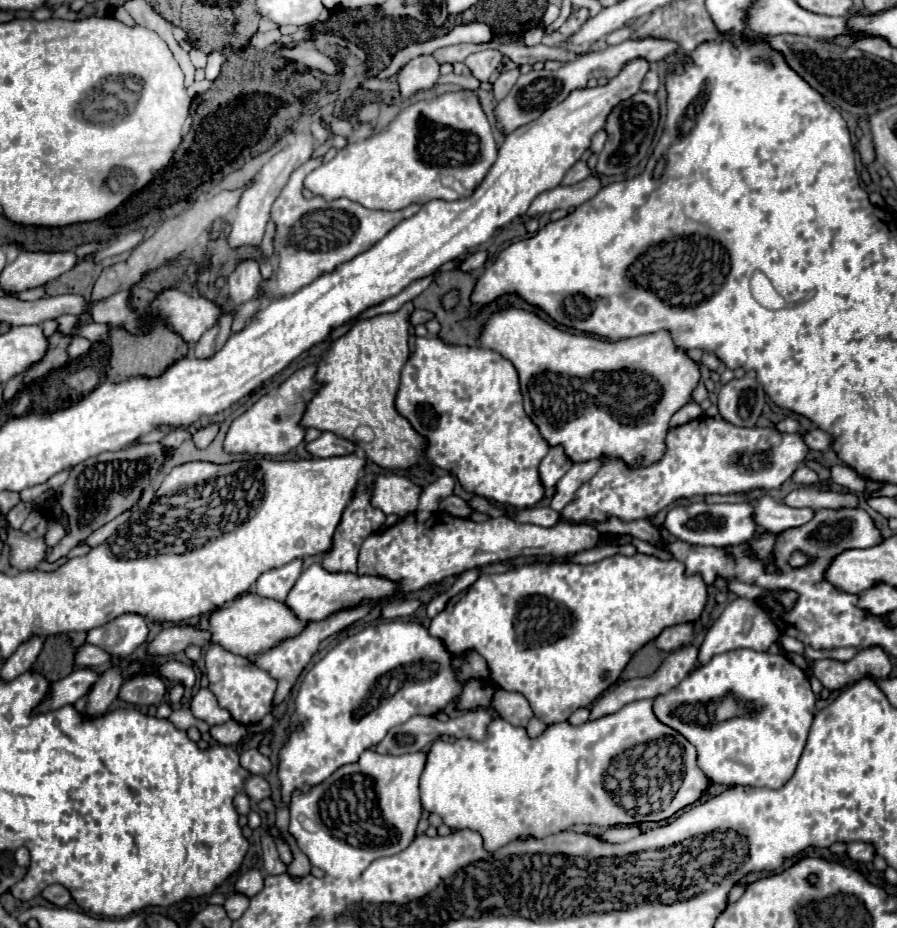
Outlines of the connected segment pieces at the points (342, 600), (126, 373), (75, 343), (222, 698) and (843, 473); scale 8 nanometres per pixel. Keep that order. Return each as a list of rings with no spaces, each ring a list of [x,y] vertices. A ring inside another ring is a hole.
[[[312,564],[300,574],[296,586],[286,596],[286,604],[300,620],[324,620],[324,616],[332,616],[332,612],[340,612],[340,608],[360,604],[360,600],[386,602],[384,596],[392,596],[392,592],[396,592],[392,580],[376,580],[376,576],[356,576],[352,572],[328,572],[322,564]]]
[[[156,324],[146,336],[138,336],[138,338],[130,336],[126,330],[112,328],[110,346],[112,346],[112,356],[108,366],[108,378],[110,382],[116,384],[130,380],[134,376],[144,376],[144,378],[162,376],[176,360],[188,356],[188,346],[184,344],[184,340],[160,324]]]
[[[75,337],[74,340],[72,340],[72,344],[68,346],[68,355],[71,359],[75,359],[89,351],[91,348],[92,343],[83,338],[83,337]]]
[[[212,644],[206,650],[204,662],[206,662],[208,680],[210,680],[208,688],[218,698],[220,708],[230,712],[232,720],[236,720],[242,726],[250,726],[250,724],[258,724],[266,714],[272,712],[276,680],[272,680],[272,676],[268,676],[268,672],[264,672],[262,668],[252,668],[252,664],[248,664],[248,658],[244,658],[244,656],[224,652],[224,648],[220,648],[220,644]]]
[[[832,464],[832,466],[830,466],[830,474],[832,474],[832,480],[834,480],[834,482],[838,482],[838,484],[842,484],[842,486],[848,486],[848,488],[852,488],[852,490],[864,492],[866,482],[864,482],[864,478],[858,476],[852,468],[842,466],[842,464]]]

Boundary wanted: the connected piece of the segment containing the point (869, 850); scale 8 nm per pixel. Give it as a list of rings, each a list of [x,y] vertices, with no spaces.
[[[850,842],[846,852],[848,852],[848,856],[850,856],[852,860],[856,860],[856,862],[872,862],[872,858],[874,858],[874,854],[876,854],[874,846],[868,844],[868,842]]]

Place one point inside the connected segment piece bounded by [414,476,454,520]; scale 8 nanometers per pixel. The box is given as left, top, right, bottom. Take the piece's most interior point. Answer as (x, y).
(443, 486)

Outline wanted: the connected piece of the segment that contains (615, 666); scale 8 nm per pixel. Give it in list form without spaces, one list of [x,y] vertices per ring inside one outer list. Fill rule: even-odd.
[[[614,554],[614,556],[608,556],[600,562],[594,562],[594,564],[526,564],[522,568],[516,568],[516,570],[510,570],[510,572],[504,572],[504,574],[486,574],[486,576],[480,576],[478,582],[474,582],[466,592],[460,592],[456,596],[456,602],[448,602],[446,608],[432,618],[430,622],[430,636],[436,636],[438,640],[444,642],[444,646],[448,648],[448,654],[452,656],[452,666],[458,668],[462,662],[464,662],[464,656],[472,650],[472,652],[478,652],[486,664],[488,664],[488,672],[490,672],[490,678],[468,678],[464,684],[462,684],[462,692],[456,696],[456,710],[474,710],[474,708],[490,708],[492,706],[492,692],[496,688],[504,688],[506,692],[520,692],[532,706],[536,718],[540,718],[542,722],[546,724],[556,724],[556,722],[564,722],[568,720],[568,716],[578,710],[578,708],[590,708],[592,702],[604,692],[608,690],[612,684],[618,682],[622,670],[626,668],[626,664],[630,662],[630,658],[634,656],[634,652],[638,652],[644,644],[652,642],[656,636],[660,636],[660,632],[664,628],[658,628],[658,624],[682,624],[682,622],[694,622],[700,618],[702,610],[704,610],[704,604],[706,604],[706,598],[708,598],[708,592],[706,592],[706,584],[704,580],[700,580],[700,576],[688,576],[684,572],[684,564],[680,564],[678,560],[658,560],[654,556],[646,556],[646,554],[634,554],[634,556],[624,556],[624,554]]]

